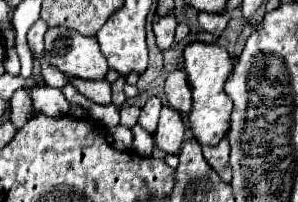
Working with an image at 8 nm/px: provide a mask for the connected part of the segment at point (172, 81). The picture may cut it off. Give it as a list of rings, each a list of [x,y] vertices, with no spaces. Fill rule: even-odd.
[[[173,70],[165,82],[165,96],[171,108],[183,112],[185,116],[191,112],[191,88],[185,72]]]

